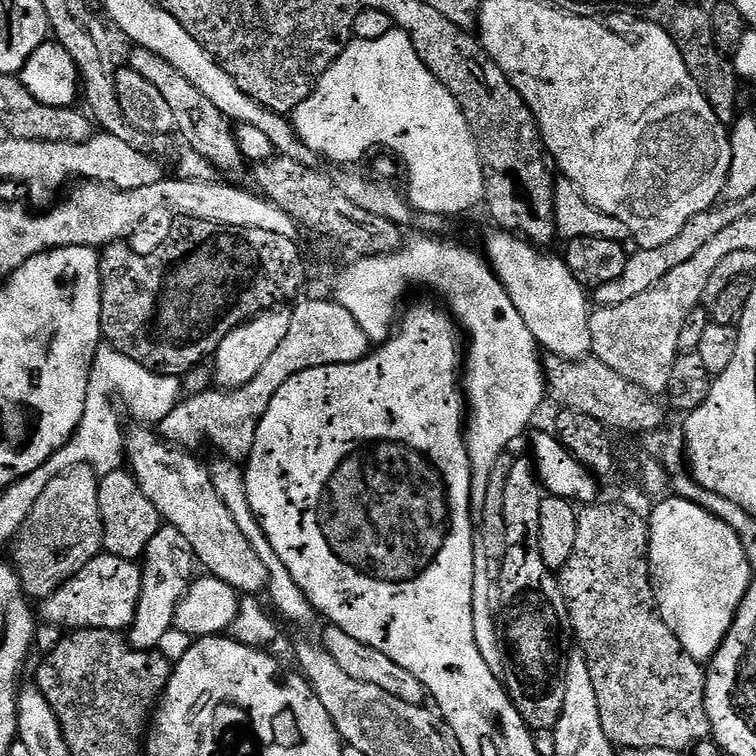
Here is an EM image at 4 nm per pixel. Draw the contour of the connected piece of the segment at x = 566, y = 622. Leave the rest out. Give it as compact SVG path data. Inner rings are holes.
M519 458L513 459L510 474L506 476L506 490L503 494L502 504L502 514L506 517L506 558L498 568L498 604L500 607L498 612L498 627L500 630L500 643L504 649L504 675L502 677L502 683L504 687L508 689L508 696L514 702L514 706L520 711L520 717L524 719L529 729L535 730L536 732L550 732L555 729L556 723L562 714L564 703L566 702L568 658L574 651L574 633L572 630L572 622L568 619L568 603L560 589L557 573L552 572L546 566L546 562L542 560L542 545L538 536L538 521L545 495L546 492L541 485L535 463L528 458L525 458L525 460L519 460Z

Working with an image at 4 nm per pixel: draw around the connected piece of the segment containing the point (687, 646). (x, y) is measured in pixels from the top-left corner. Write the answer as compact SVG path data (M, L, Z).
M669 495L667 499L662 501L661 504L659 501L653 507L651 516L647 517L648 565L652 571L652 587L656 589L656 603L660 606L662 618L666 622L666 626L670 626L674 638L678 638L678 642L682 642L682 650L686 650L686 654L690 654L690 658L707 662L711 660L712 655L722 646L722 642L734 622L736 611L740 608L740 603L746 594L746 590L754 583L754 576L752 576L754 566L746 558L746 550L742 550L742 542L738 542L738 534L734 534L734 530L730 530L730 526L726 526L726 522L722 522L722 518L714 518L714 514L702 510L702 506L698 506L694 502L686 502L677 496Z

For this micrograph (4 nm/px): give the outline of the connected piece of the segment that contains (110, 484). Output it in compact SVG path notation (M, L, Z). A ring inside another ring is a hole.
M121 470L100 476L98 508L102 510L104 526L103 551L109 556L139 561L146 546L150 546L150 538L158 534L162 521L154 502L142 494L142 486L131 471Z

